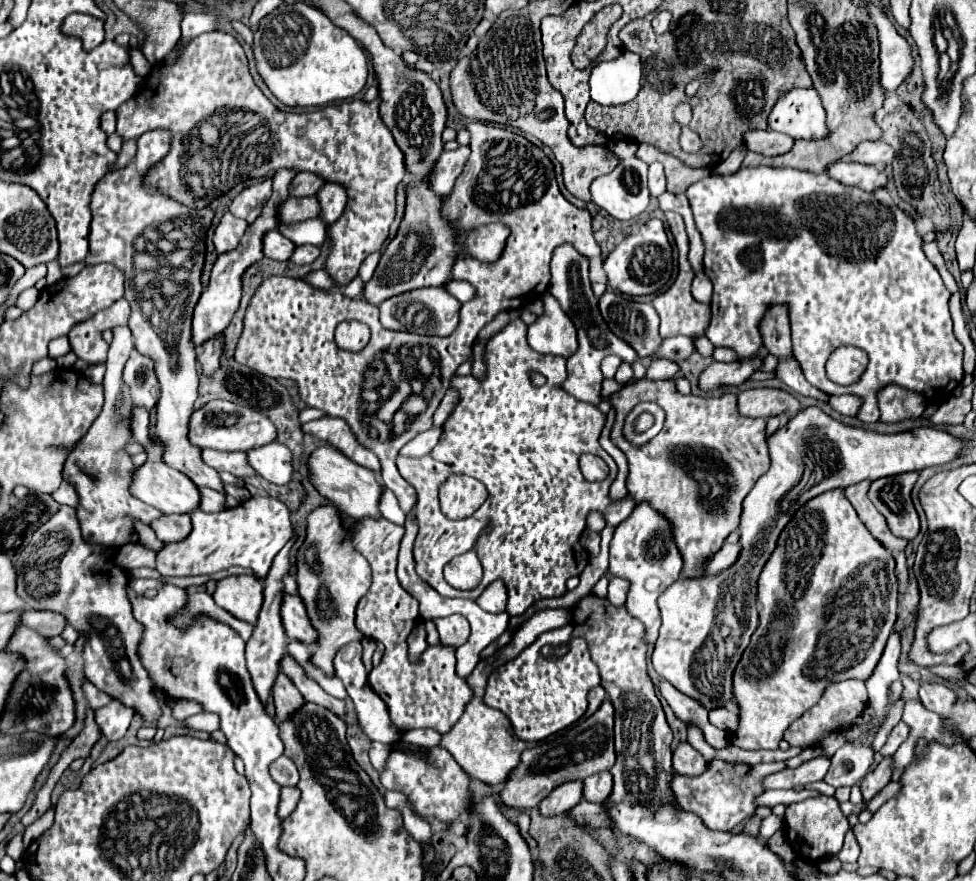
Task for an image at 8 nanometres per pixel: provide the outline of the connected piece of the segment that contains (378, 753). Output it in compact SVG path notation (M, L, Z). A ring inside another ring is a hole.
M372 741L371 748L369 750L369 758L371 764L378 772L384 770L386 759L392 750L392 746L385 745L383 743Z

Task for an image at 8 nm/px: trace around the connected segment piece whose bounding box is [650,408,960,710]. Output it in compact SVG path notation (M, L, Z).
M802 408L796 416L792 416L788 420L786 426L782 426L772 436L768 436L768 448L770 448L770 470L766 474L762 474L762 478L758 478L758 482L754 484L750 494L744 498L742 522L740 522L742 552L740 552L738 562L730 570L726 570L714 578L696 578L696 580L680 578L672 586L668 586L658 598L662 626L660 626L660 636L654 644L654 652L650 658L652 666L676 690L694 698L706 710L720 708L726 702L734 700L732 674L734 674L734 668L738 666L738 660L742 658L742 652L750 644L750 636L754 634L754 630L758 626L756 580L758 580L760 570L764 568L766 560L774 552L776 540L778 540L782 528L792 518L792 514L806 500L810 500L826 490L832 490L832 488L846 488L860 480L878 480L878 478L894 476L894 474L902 474L902 472L920 472L928 466L950 462L956 456L956 452L960 450L960 442L936 428L916 428L910 432L896 432L896 434L868 432L862 428L844 426L838 420L824 414L820 408Z

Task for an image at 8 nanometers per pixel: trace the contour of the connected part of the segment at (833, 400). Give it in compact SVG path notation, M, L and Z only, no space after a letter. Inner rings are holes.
M830 396L830 398L828 398L828 404L830 404L836 412L840 412L842 416L854 416L854 414L858 412L862 400L856 398L856 396Z

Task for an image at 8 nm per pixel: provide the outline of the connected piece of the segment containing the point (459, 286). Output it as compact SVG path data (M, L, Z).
M450 280L444 286L454 298L458 298L460 302L468 302L470 298L474 298L474 288L468 282L460 282L460 280Z

